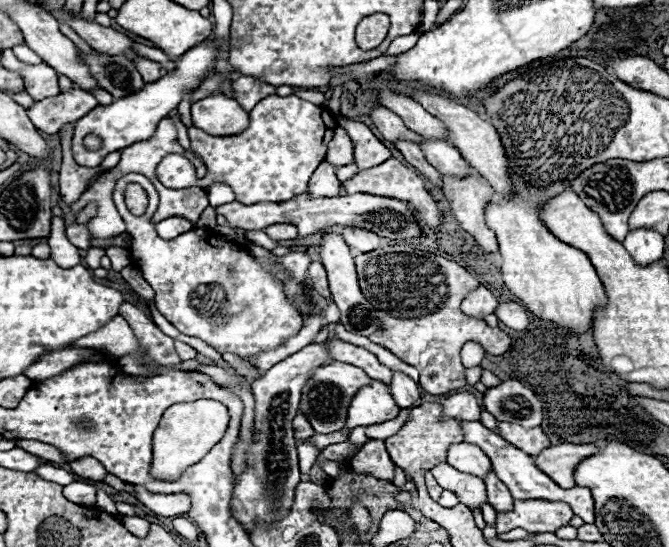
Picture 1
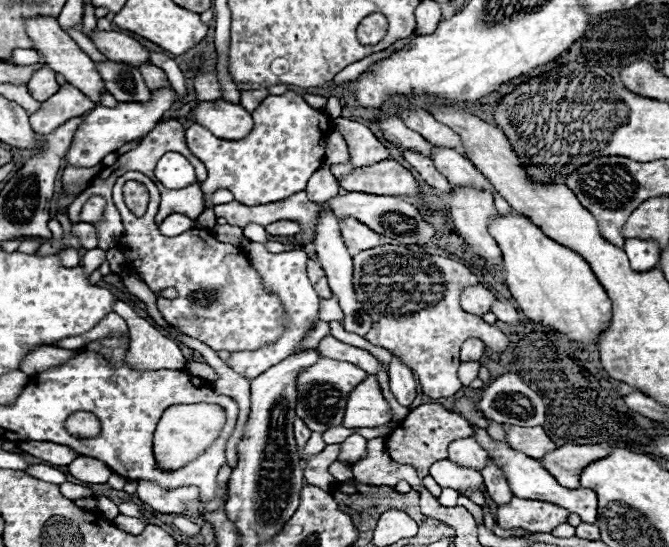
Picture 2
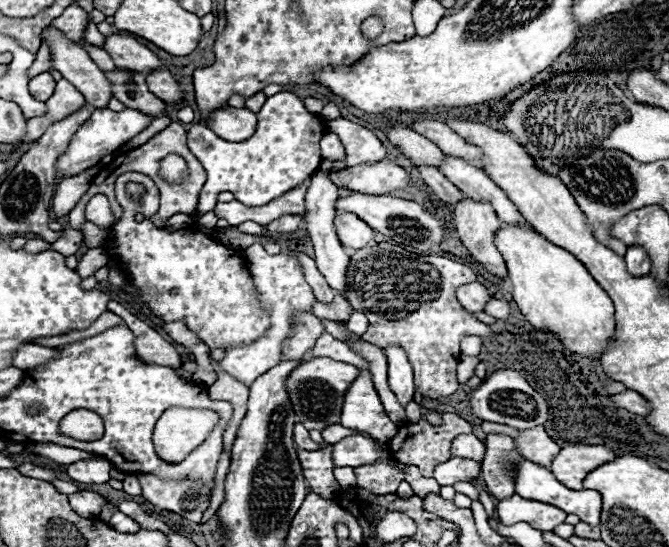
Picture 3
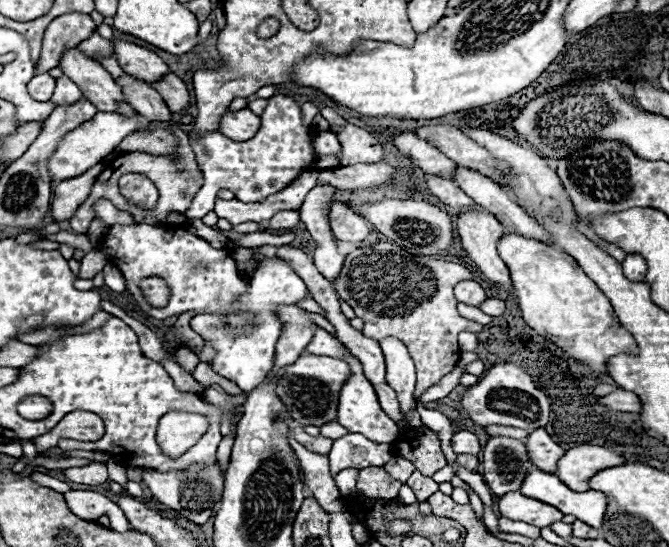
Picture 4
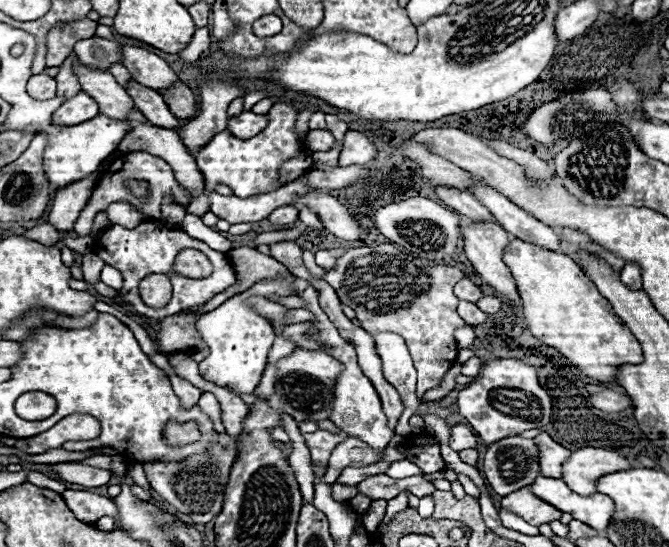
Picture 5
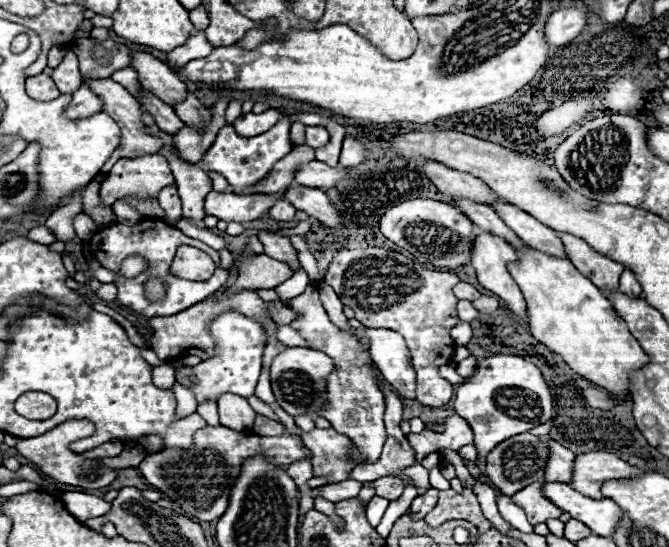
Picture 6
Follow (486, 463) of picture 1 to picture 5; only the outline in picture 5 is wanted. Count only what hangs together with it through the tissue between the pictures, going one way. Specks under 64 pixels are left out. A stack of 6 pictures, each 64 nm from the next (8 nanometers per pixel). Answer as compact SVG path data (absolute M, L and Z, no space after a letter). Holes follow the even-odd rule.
M462 424L452 426L452 434L450 434L450 448L456 452L468 450L468 448L476 448L476 436Z

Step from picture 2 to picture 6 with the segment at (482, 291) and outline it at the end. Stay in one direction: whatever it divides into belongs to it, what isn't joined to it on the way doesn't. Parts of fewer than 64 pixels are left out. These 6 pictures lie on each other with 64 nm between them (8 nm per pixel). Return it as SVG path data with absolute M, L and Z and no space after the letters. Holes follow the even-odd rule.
M458 282L458 284L454 286L454 294L456 294L460 300L476 300L476 298L480 296L480 292L478 292L472 284L468 284L468 282Z

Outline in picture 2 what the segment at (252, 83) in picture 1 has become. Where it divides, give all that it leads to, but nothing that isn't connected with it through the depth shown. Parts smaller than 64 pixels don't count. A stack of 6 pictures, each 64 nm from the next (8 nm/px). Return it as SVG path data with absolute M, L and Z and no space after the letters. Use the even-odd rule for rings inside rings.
M242 88L240 90L240 104L248 110L248 112L254 112L254 108L258 108L258 104L268 96L268 88L256 88L256 90L248 90L248 88Z

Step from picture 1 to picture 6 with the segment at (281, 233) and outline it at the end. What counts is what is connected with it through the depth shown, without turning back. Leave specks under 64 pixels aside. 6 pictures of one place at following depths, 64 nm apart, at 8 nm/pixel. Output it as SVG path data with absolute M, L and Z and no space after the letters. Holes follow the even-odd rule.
M280 200L280 202L274 204L274 208L270 208L270 216L272 216L274 220L288 222L288 220L292 220L292 218L296 216L296 208L294 208L290 202Z

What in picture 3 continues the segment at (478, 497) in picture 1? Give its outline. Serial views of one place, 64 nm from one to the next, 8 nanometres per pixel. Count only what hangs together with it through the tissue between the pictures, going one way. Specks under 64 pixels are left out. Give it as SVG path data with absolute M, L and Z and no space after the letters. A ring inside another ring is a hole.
M450 458L434 468L433 478L440 486L454 486L456 482L472 482L480 478L480 464L466 458Z

